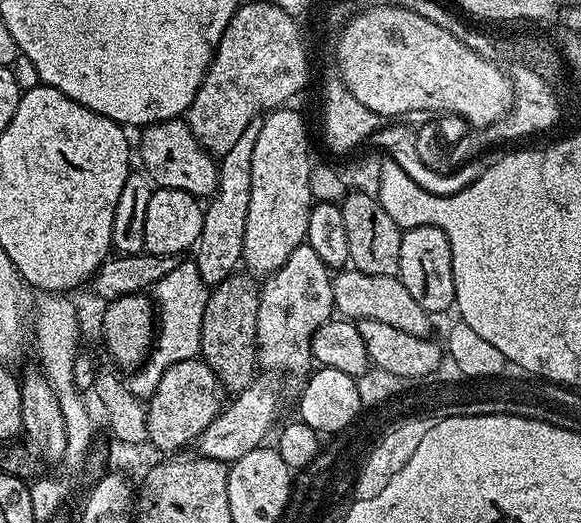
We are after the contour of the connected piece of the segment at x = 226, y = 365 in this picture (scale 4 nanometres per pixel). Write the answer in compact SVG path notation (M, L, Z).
M235 273L217 284L209 292L200 330L200 358L216 373L218 382L231 396L238 395L256 378L258 365L258 312L259 284L250 273Z

